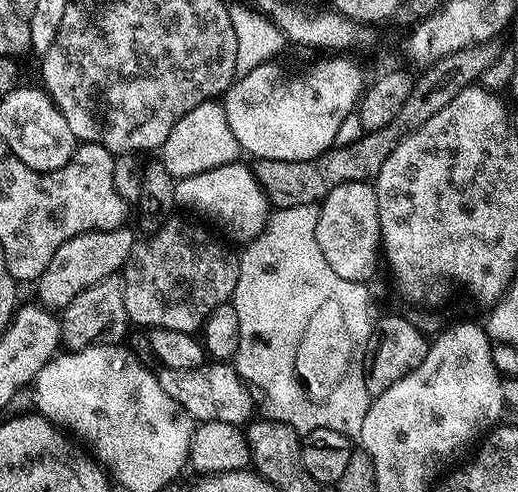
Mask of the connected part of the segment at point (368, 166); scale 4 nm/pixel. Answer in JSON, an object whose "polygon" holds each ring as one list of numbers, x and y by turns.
{"polygon":[[496,38,483,40,480,44,472,44,425,67,428,69,421,76,415,77,410,98,406,98,402,110,398,110,398,118,394,118,390,126,364,132,361,140,352,140,349,144,337,143,327,152,309,160,256,160,251,165,252,174,260,183,269,205,276,210,307,204,319,205,330,194,330,190,346,182,375,181,382,166,386,166,386,158,394,154,404,137,426,126,426,122,430,122,430,118,434,118,434,114,438,114,446,102,453,100,462,90,473,87,481,79,483,71,499,57,502,49,499,42]]}

